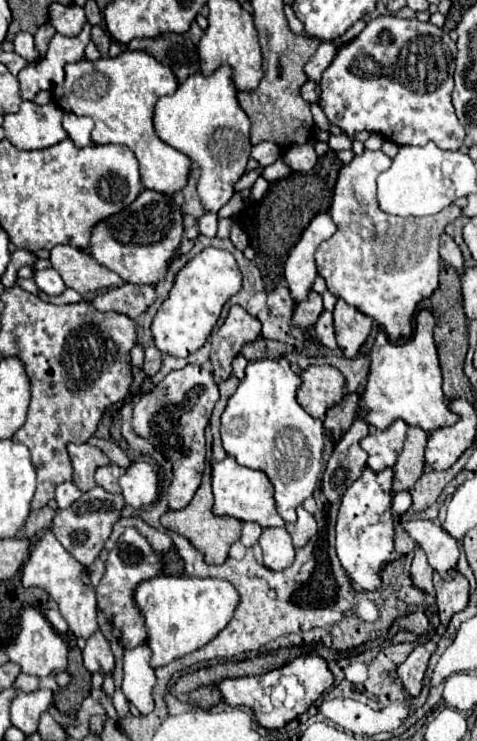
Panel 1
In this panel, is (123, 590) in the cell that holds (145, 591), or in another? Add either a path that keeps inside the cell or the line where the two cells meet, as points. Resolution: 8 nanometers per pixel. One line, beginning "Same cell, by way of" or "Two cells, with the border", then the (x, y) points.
Two cells, with the border (147, 631), (143, 615), (141, 615), (141, 612), (135, 605), (133, 593), (135, 592), (135, 587), (141, 581), (152, 579), (161, 573)

